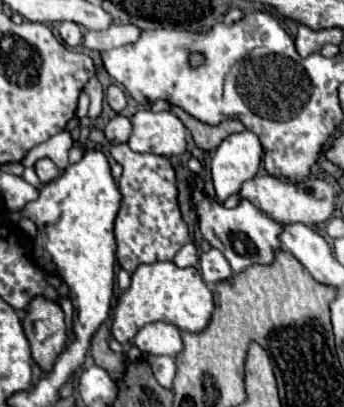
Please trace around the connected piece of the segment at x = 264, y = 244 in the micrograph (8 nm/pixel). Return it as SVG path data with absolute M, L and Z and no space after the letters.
M192 179L188 181L188 189L190 189L190 203L198 215L198 227L200 227L202 237L210 243L210 247L220 249L224 253L224 257L228 259L234 273L240 273L254 263L262 263L262 265L272 263L274 251L280 247L280 239L278 239L280 227L276 221L272 221L268 215L264 215L248 199L242 201L240 205L236 205L234 209L226 209L216 199L208 199L206 193L202 189L198 189Z

